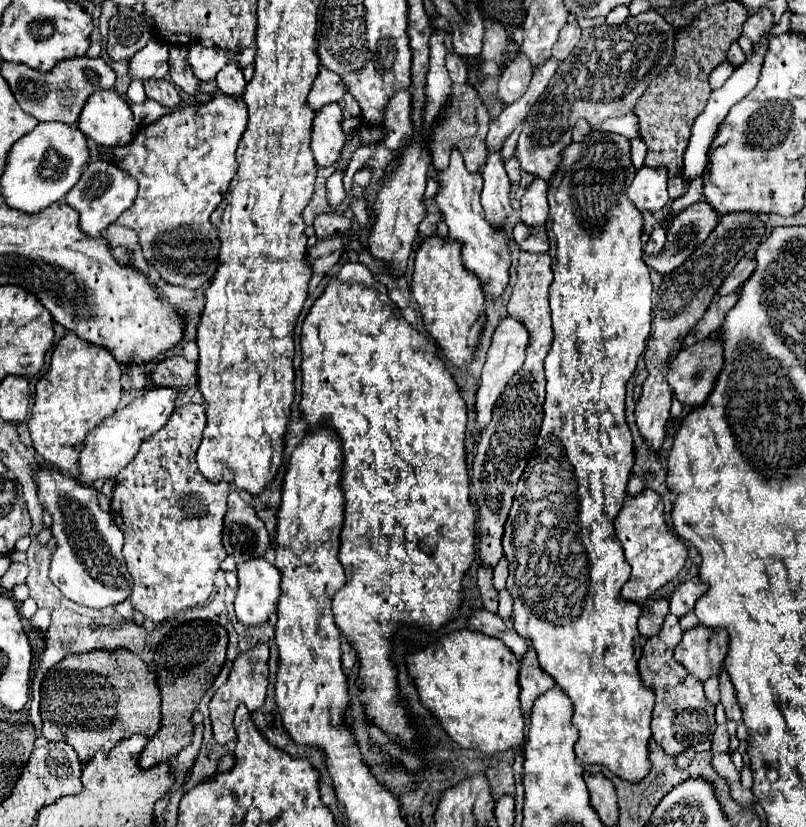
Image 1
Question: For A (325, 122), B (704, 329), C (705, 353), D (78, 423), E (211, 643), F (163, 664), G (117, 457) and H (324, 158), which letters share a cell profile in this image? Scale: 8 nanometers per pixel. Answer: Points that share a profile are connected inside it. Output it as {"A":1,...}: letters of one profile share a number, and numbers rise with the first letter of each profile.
{"A":1,"B":2,"C":3,"D":4,"E":5,"F":5,"G":6,"H":1}

